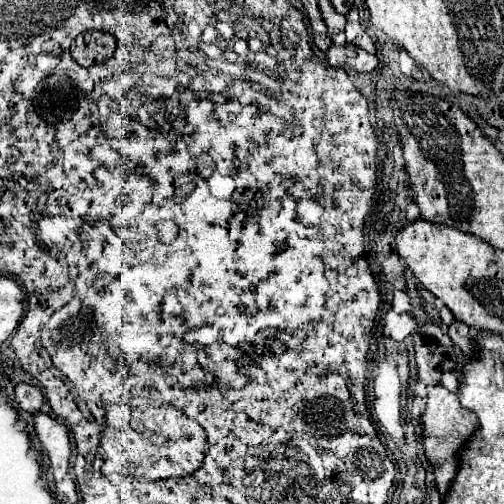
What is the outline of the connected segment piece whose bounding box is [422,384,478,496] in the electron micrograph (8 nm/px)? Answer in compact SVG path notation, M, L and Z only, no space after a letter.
M428 386L428 400L426 400L426 410L422 414L422 444L424 444L424 454L434 466L434 476L436 476L436 488L444 496L448 492L448 486L452 482L452 476L458 470L458 450L464 446L468 436L476 430L478 418L474 412L466 410L460 406L460 400L454 392L448 392L444 386Z

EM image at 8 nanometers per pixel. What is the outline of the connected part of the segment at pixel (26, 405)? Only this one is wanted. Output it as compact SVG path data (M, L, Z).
M18 384L16 386L16 402L22 410L28 410L28 412L38 412L42 402L44 402L44 396L40 392L38 386L32 386L32 384Z

